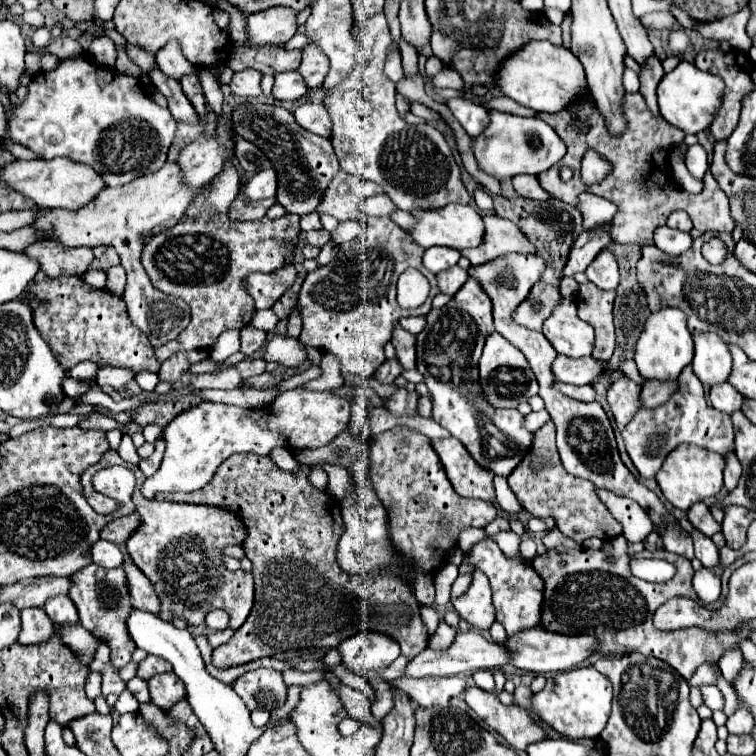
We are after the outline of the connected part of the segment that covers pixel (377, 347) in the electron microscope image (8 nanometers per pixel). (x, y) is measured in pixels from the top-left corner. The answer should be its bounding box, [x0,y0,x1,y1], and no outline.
[298,218,440,376]

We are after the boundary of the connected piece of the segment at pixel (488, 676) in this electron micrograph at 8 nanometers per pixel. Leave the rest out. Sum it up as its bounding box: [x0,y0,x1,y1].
[474,670,494,692]

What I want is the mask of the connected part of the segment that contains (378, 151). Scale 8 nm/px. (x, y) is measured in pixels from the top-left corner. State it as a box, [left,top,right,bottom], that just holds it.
[324,14,470,210]

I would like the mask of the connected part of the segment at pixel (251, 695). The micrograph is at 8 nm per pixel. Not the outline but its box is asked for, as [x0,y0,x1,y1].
[232,668,288,710]

